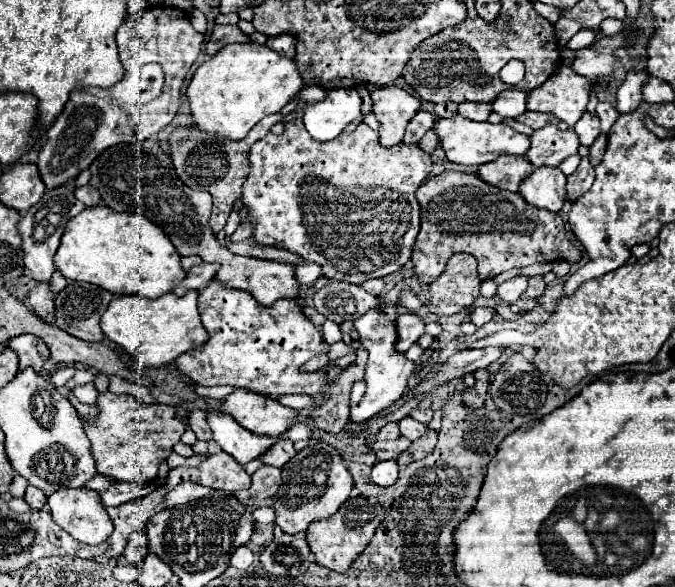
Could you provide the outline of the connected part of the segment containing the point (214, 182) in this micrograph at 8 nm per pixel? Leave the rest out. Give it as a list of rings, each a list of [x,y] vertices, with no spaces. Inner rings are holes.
[[[282,113],[276,115],[268,115],[264,117],[256,129],[252,129],[244,139],[240,141],[232,141],[228,137],[220,137],[214,133],[206,133],[202,129],[198,129],[196,125],[192,127],[178,127],[168,143],[170,143],[170,157],[176,169],[176,175],[180,177],[180,181],[184,185],[188,185],[190,189],[198,189],[198,191],[208,191],[212,195],[212,215],[210,215],[210,227],[214,233],[222,231],[226,225],[226,219],[234,207],[234,203],[242,197],[242,185],[250,173],[250,161],[248,161],[248,153],[250,147],[266,137],[266,133],[270,131],[270,127],[278,121],[282,121]]]

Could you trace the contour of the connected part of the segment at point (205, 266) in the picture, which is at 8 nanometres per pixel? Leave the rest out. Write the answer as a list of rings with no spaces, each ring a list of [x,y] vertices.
[[[200,263],[200,265],[188,269],[186,273],[188,273],[186,279],[174,289],[174,293],[176,293],[178,297],[182,297],[188,289],[200,289],[200,287],[208,285],[208,283],[214,279],[216,265],[212,265],[212,263]]]

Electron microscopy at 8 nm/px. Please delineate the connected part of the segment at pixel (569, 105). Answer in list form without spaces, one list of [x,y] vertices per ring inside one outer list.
[[[560,65],[556,75],[532,91],[532,97],[528,97],[528,111],[550,113],[572,127],[586,111],[592,87],[592,79],[574,73],[566,65]]]

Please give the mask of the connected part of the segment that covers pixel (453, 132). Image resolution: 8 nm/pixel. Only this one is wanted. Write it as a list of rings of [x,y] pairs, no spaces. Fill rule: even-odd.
[[[462,115],[438,119],[438,123],[434,125],[434,133],[438,135],[438,141],[446,153],[446,159],[458,165],[484,165],[498,159],[500,155],[526,155],[526,151],[530,149],[530,137],[516,133],[512,127],[504,123],[500,125],[476,123]]]

